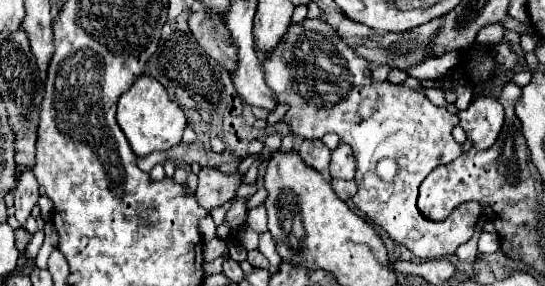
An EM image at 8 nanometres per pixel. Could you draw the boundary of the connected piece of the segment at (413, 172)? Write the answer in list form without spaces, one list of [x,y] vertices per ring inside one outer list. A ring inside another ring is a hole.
[[[321,17],[303,19],[297,25],[289,25],[281,45],[273,53],[265,53],[265,83],[275,91],[277,103],[287,103],[289,109],[283,121],[289,125],[289,131],[301,139],[321,139],[327,133],[337,133],[341,141],[351,145],[357,159],[357,185],[359,191],[353,197],[353,203],[363,211],[373,223],[387,231],[397,243],[405,245],[415,257],[433,259],[445,257],[457,251],[459,245],[471,239],[473,227],[479,217],[447,217],[445,221],[429,221],[417,209],[419,187],[423,180],[439,165],[451,163],[463,153],[463,145],[457,143],[451,135],[451,129],[459,123],[455,113],[449,113],[445,107],[433,105],[423,93],[405,87],[403,83],[395,85],[391,81],[373,81],[369,61],[357,57],[357,51],[333,31],[329,23]],[[383,157],[397,161],[397,175],[391,181],[383,181],[377,175],[377,163]]]

